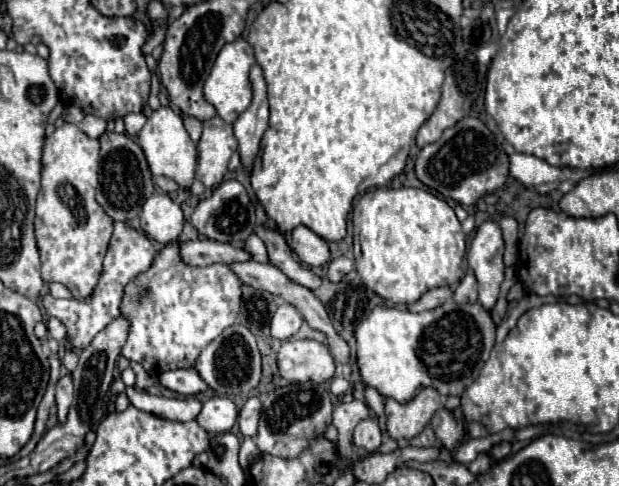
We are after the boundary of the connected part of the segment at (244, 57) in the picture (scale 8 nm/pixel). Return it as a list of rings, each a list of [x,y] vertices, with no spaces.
[[[238,38],[238,40],[234,40],[232,44],[226,44],[226,46],[220,50],[220,54],[218,54],[214,66],[212,66],[212,72],[210,72],[210,76],[208,76],[206,84],[204,84],[204,96],[206,96],[206,100],[216,108],[216,114],[218,114],[226,124],[232,124],[232,122],[250,106],[252,86],[250,86],[250,76],[248,76],[248,72],[250,72],[250,66],[252,66],[254,62],[256,62],[256,58],[254,58],[252,46],[250,46],[246,40]]]

